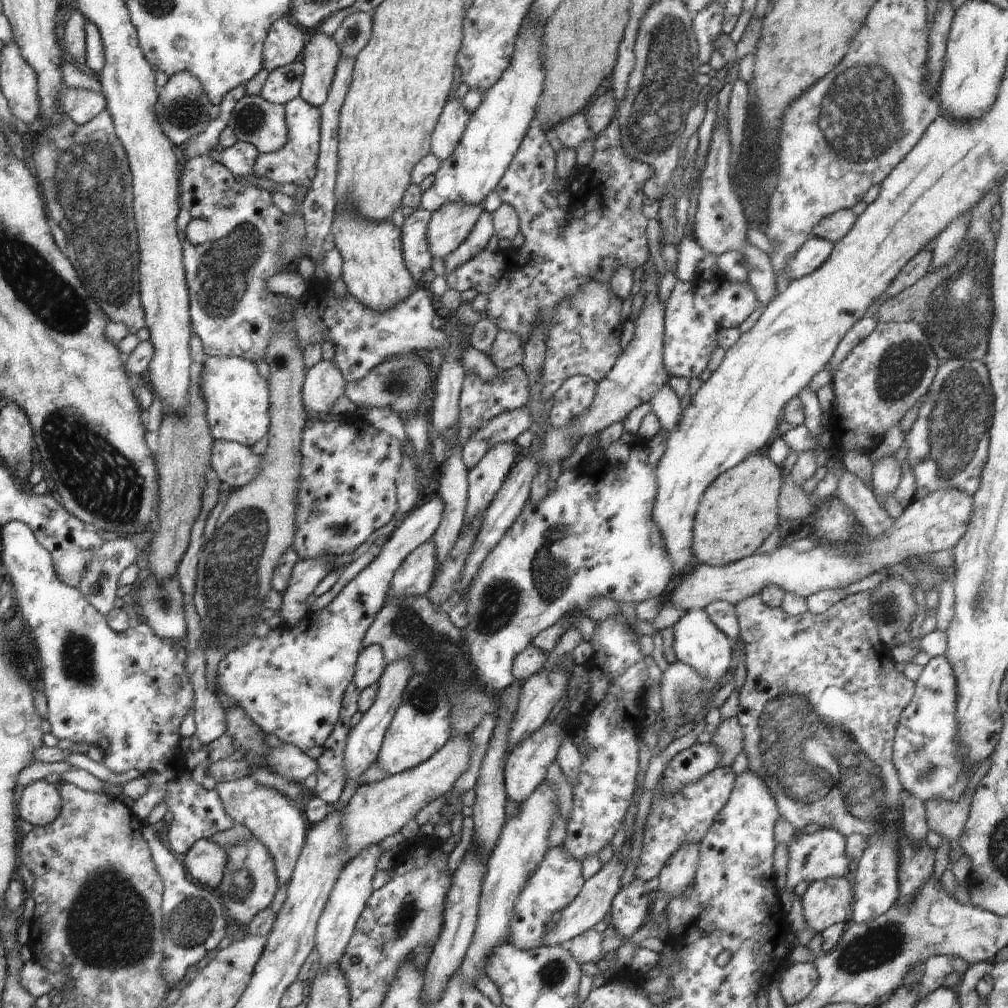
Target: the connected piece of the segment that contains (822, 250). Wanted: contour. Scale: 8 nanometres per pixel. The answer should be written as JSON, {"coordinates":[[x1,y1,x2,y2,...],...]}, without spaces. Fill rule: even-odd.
{"coordinates":[[811,236,789,260,789,273,793,280,819,267,830,256,832,249,833,243,828,239]]}

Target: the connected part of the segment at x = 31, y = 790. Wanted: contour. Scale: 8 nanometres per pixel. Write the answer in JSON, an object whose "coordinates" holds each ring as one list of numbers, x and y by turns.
{"coordinates":[[41,779,25,786,17,805,19,820,45,827,58,816,63,802,56,785]]}

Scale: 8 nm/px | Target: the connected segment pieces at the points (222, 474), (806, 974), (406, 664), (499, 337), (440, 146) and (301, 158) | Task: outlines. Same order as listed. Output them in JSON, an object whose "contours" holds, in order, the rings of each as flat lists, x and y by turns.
{"contours":[[[214,440,211,448,210,466,212,472,216,473,222,484,230,490,236,490,250,484,259,472,262,461,262,455,254,453,249,446,234,441]],[[814,962,788,965,779,983,780,994,789,1007,802,1002,819,981,819,974]],[[400,657,398,660,385,666,384,672,377,680,379,685,374,702,363,714,361,720,353,726,347,736,347,741,345,742,345,762,343,763,344,774,347,776,345,783,349,778,356,778,360,784,362,773,377,760,387,728,394,718,398,705,402,702,402,694,404,694,408,681,414,672,415,666,410,657]],[[499,330,490,349,490,360,503,370,518,367,524,356,525,344,512,333]],[[454,97,443,106,442,114,438,117,438,122,431,136,430,153,437,156,438,160,445,161,450,158,461,141,470,115,458,98]],[[298,96,285,104,285,117,288,129,288,142,276,152,259,153,255,160,253,172,256,176,274,180,279,185,296,185,310,188,317,175,317,158,319,157,320,121,319,108,308,104]]]}

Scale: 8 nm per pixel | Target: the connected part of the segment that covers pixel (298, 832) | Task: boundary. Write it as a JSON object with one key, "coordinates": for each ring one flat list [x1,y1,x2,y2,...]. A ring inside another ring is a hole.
{"coordinates":[[236,776,236,780,217,783,216,792,225,813,235,822,246,826,261,841,273,858,278,889,291,879,298,857,306,840,309,823,300,809,279,791,260,786,250,776]]}

